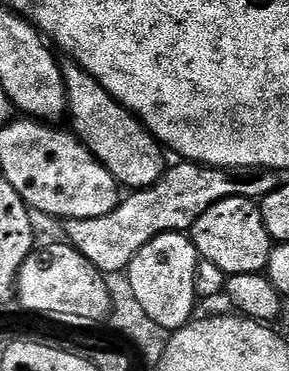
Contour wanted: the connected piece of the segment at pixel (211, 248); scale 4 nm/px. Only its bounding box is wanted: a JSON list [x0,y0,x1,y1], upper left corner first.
[189,197,273,277]

